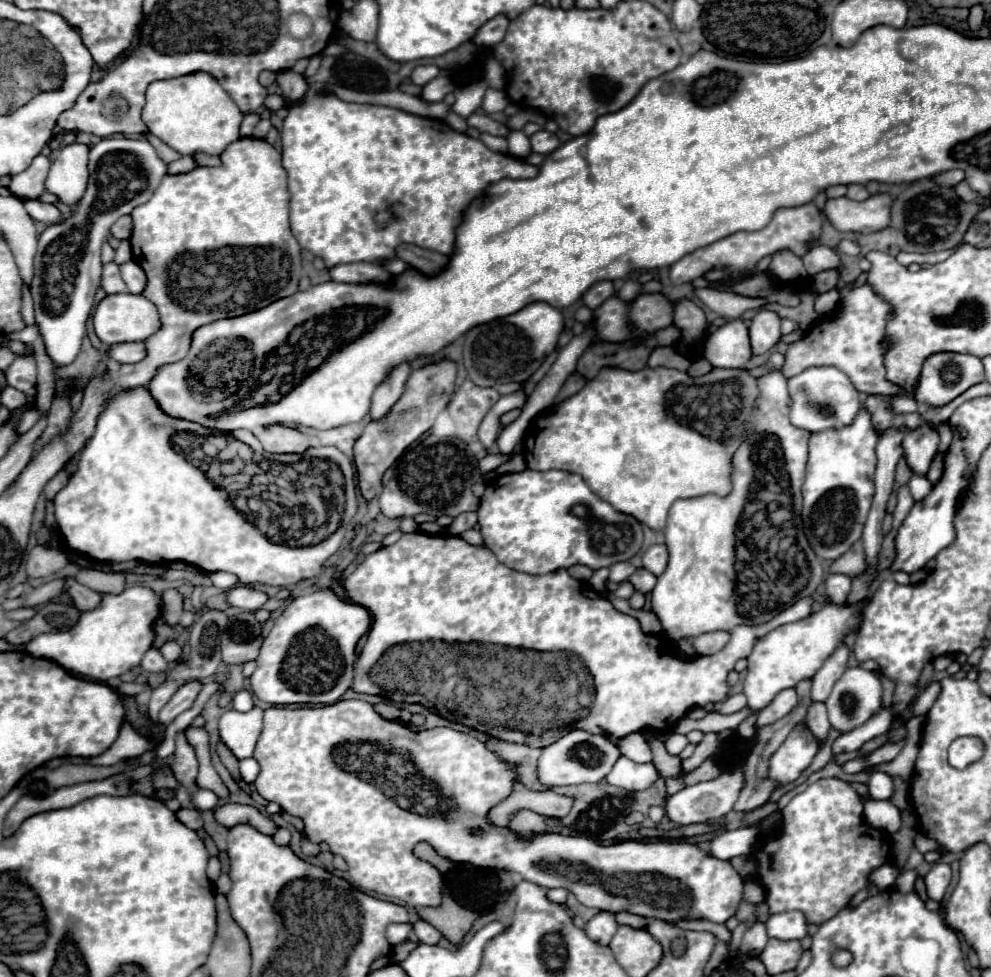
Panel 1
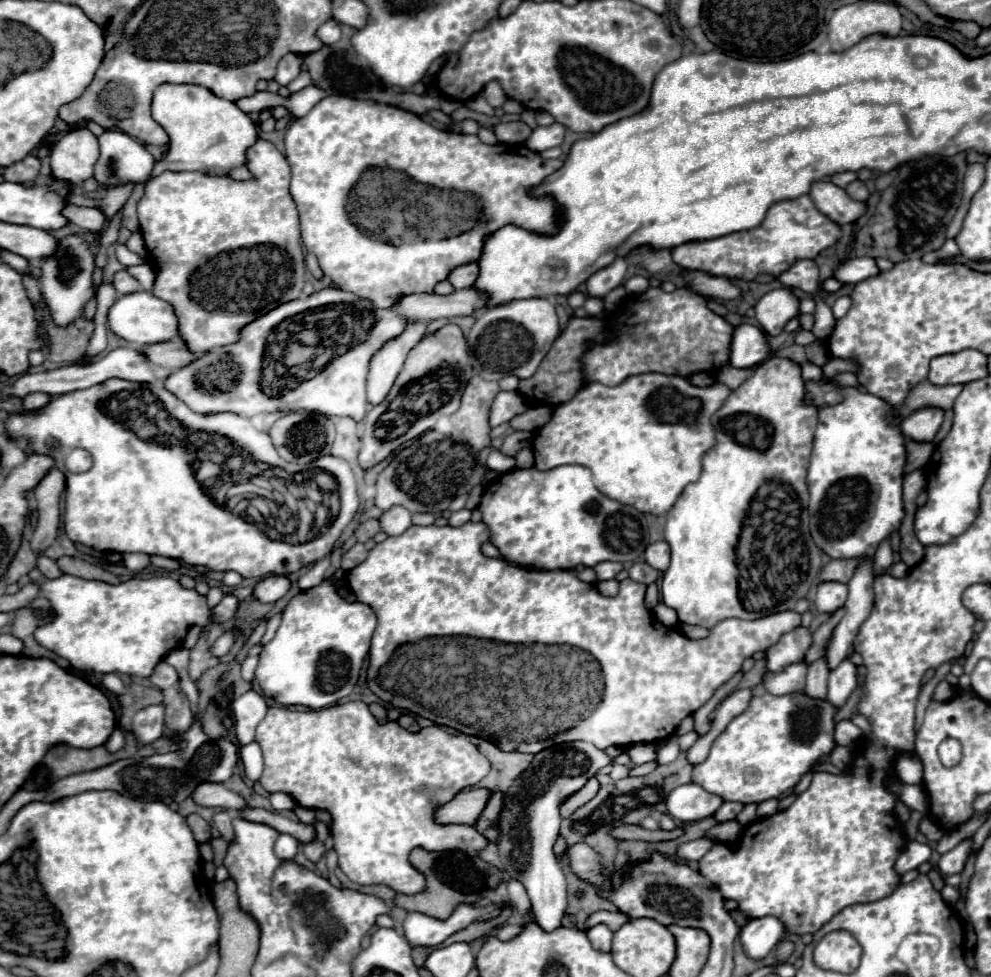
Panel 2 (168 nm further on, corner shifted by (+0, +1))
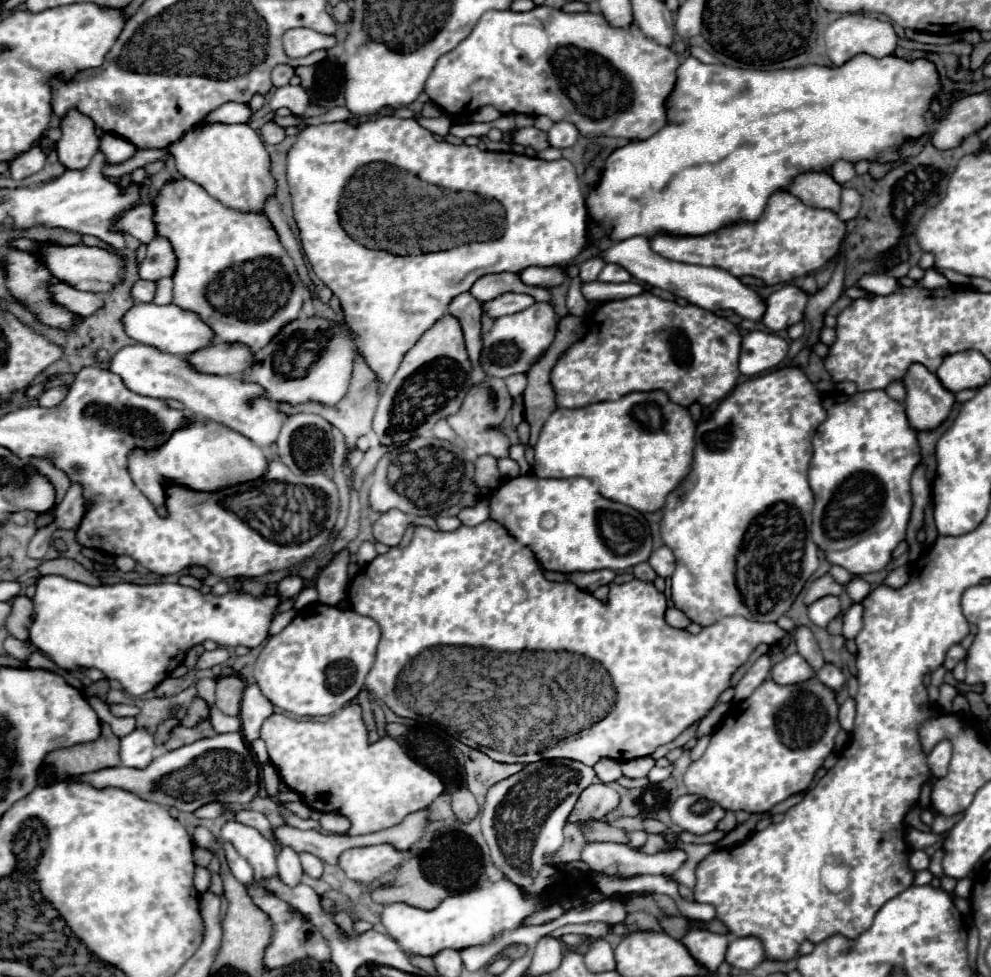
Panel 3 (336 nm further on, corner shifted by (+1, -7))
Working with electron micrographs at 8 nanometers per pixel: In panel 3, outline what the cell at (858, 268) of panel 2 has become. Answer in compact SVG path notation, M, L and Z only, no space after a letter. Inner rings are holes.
M866 273L858 279L856 287L864 289L868 293L874 293L874 295L888 295L888 293L894 293L900 285L896 283L894 277L878 275L878 273Z

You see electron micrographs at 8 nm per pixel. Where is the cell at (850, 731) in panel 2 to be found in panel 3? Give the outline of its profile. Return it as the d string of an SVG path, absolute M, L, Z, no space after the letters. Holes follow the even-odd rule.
M846 699L846 703L840 707L840 713L838 713L838 723L846 733L850 733L854 727L854 715L856 715L854 699Z

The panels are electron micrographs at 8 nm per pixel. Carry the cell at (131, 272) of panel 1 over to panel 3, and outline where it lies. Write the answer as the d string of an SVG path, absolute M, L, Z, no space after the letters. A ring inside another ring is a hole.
M154 237L148 243L146 259L140 265L140 279L158 281L160 277L170 277L176 269L176 255L172 245L164 237Z

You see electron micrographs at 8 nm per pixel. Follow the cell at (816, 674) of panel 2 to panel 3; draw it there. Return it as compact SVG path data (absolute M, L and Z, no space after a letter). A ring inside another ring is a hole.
M798 627L794 631L794 641L798 645L798 653L810 663L810 667L814 669L814 673L818 673L818 669L822 669L822 665L826 663L822 657L822 651L812 635L812 631L808 627Z

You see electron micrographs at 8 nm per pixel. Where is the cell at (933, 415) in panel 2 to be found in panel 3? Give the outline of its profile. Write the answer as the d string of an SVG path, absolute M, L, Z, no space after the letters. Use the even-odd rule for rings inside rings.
M912 365L904 377L906 415L914 431L932 431L940 427L954 403L954 395L942 387L938 377L924 365Z

